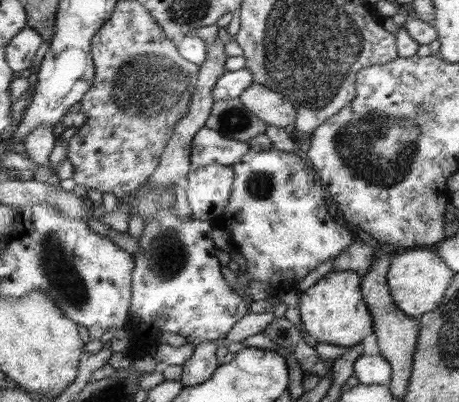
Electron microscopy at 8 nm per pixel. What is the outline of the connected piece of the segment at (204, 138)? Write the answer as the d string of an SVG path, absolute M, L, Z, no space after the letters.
M206 125L197 130L190 145L192 168L201 165L219 164L231 166L250 150L247 142L225 137Z

